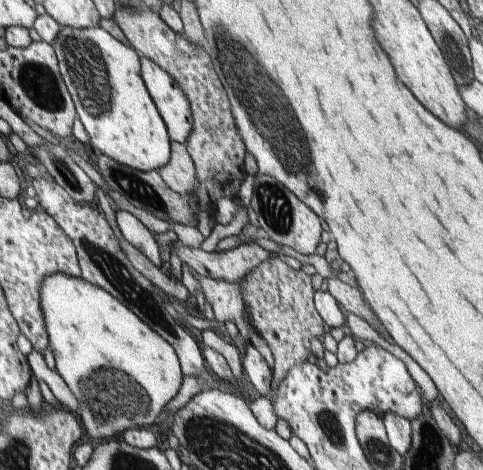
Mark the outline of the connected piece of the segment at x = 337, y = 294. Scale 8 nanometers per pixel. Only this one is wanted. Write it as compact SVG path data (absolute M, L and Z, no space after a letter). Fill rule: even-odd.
M325 279L328 281L328 289L346 312L354 313L370 323L378 332L383 326L381 320L372 310L370 303L365 299L362 290L352 287L340 279Z

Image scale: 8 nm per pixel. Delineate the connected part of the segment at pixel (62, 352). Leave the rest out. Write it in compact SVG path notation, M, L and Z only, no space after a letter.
M54 273L42 278L39 286L39 301L54 360L53 368L62 376L64 382L79 401L80 416L84 421L82 426L88 430L88 435L92 437L92 440L118 440L118 436L122 436L126 429L154 428L154 424L158 424L158 420L162 420L162 412L166 412L166 408L170 408L170 404L174 404L174 400L178 400L178 392L182 392L182 384L186 384L186 375L185 372L182 372L181 359L177 356L177 351L173 345L161 333L150 328L150 325L147 325L137 313L127 305L122 304L112 293L106 292L105 288L92 284L81 276L73 277L66 273Z

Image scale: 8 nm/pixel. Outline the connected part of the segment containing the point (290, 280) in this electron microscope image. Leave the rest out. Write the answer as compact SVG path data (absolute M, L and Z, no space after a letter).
M272 257L260 263L247 276L246 283L241 288L245 310L250 315L249 324L266 341L275 360L273 376L274 386L289 374L289 370L296 365L308 363L312 352L312 338L322 340L327 326L317 311L314 302L314 288L312 287L312 277L302 269L294 270L288 266L282 257Z

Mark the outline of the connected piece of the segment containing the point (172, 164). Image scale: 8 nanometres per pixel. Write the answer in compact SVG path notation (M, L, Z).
M172 142L169 162L158 171L164 182L178 194L190 196L197 187L196 165L185 143Z

